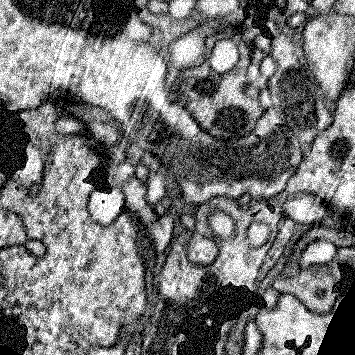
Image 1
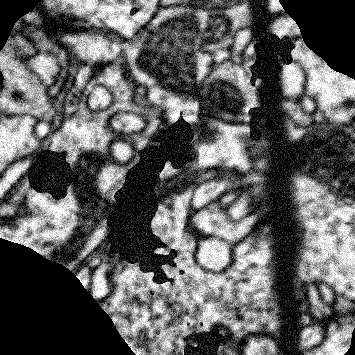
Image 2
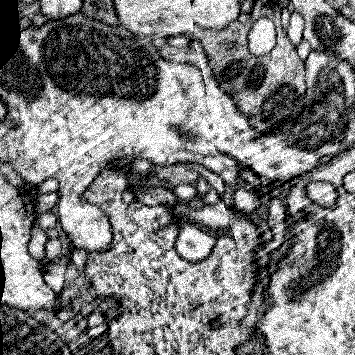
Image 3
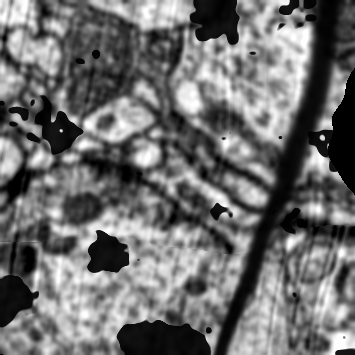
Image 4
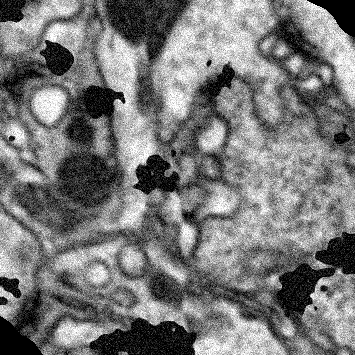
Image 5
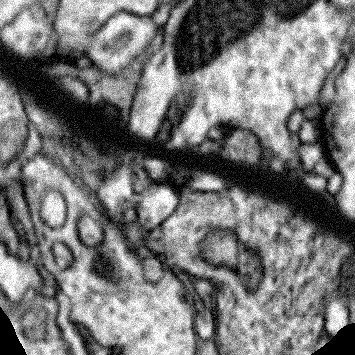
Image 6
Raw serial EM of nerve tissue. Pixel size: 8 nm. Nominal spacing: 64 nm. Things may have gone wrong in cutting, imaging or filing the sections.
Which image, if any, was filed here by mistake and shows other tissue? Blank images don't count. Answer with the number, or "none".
4

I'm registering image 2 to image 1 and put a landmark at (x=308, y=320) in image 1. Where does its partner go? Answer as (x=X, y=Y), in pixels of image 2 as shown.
(x=1, y=123)

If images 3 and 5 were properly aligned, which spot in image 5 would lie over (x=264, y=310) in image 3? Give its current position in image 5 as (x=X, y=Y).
(x=252, y=313)

